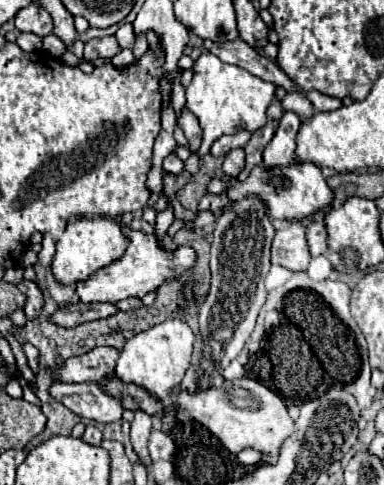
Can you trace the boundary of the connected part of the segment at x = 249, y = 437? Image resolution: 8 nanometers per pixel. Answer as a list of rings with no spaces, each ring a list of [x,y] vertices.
[[[249,377],[225,382],[223,388],[209,388],[195,394],[181,392],[177,402],[183,412],[201,422],[213,436],[217,436],[231,454],[239,454],[245,448],[259,450],[265,456],[279,454],[281,444],[293,432],[293,420],[281,398],[261,381]]]

